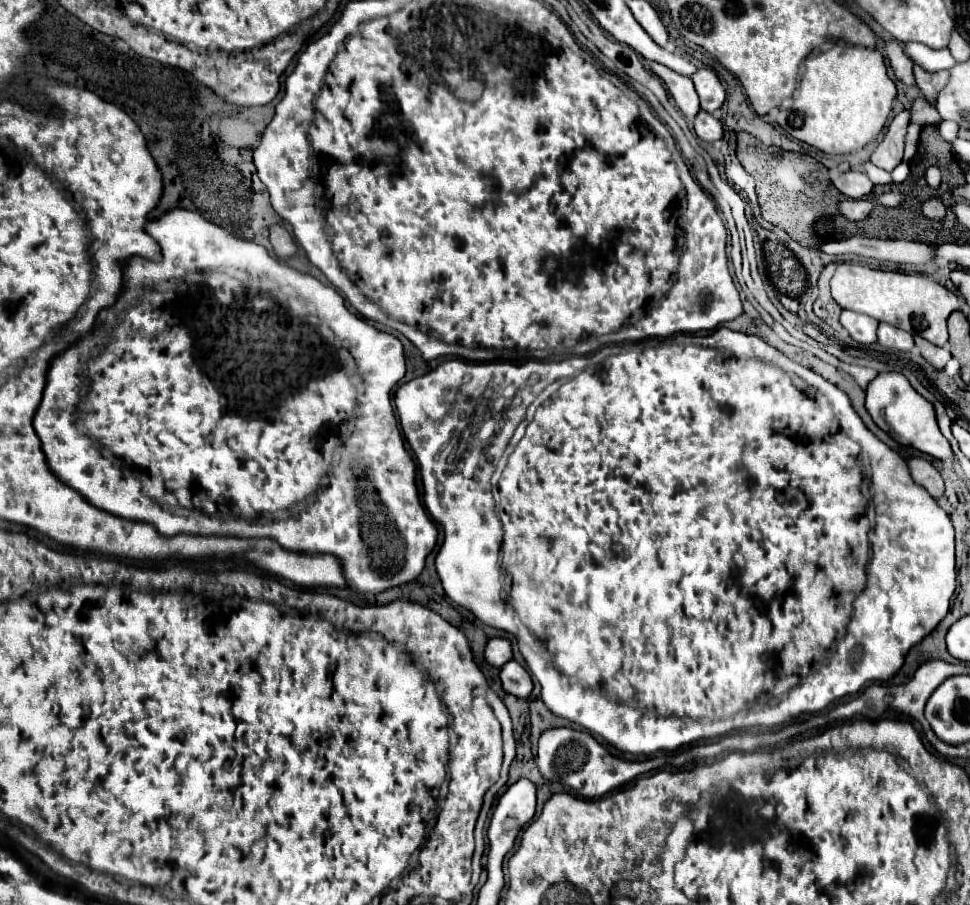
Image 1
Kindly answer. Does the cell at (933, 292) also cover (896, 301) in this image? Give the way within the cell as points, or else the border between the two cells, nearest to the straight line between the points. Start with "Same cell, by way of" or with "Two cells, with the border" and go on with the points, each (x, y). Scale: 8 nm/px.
Same cell, by way of (914, 298)

